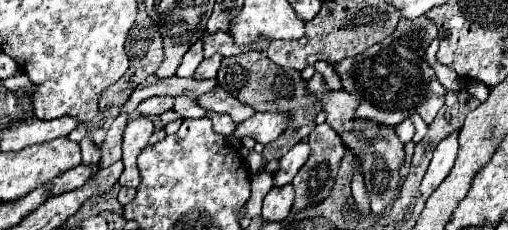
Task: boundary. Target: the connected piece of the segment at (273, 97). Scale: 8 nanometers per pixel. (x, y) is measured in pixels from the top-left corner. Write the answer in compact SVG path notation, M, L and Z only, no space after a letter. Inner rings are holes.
M248 51L236 57L226 57L218 69L218 85L234 95L238 101L250 105L254 111L274 111L288 117L286 131L272 143L264 147L264 159L280 159L290 151L290 147L298 141L302 141L314 127L314 117L320 113L318 103L314 103L312 93L306 89L306 81L300 77L300 71L278 67L272 63L266 53Z

